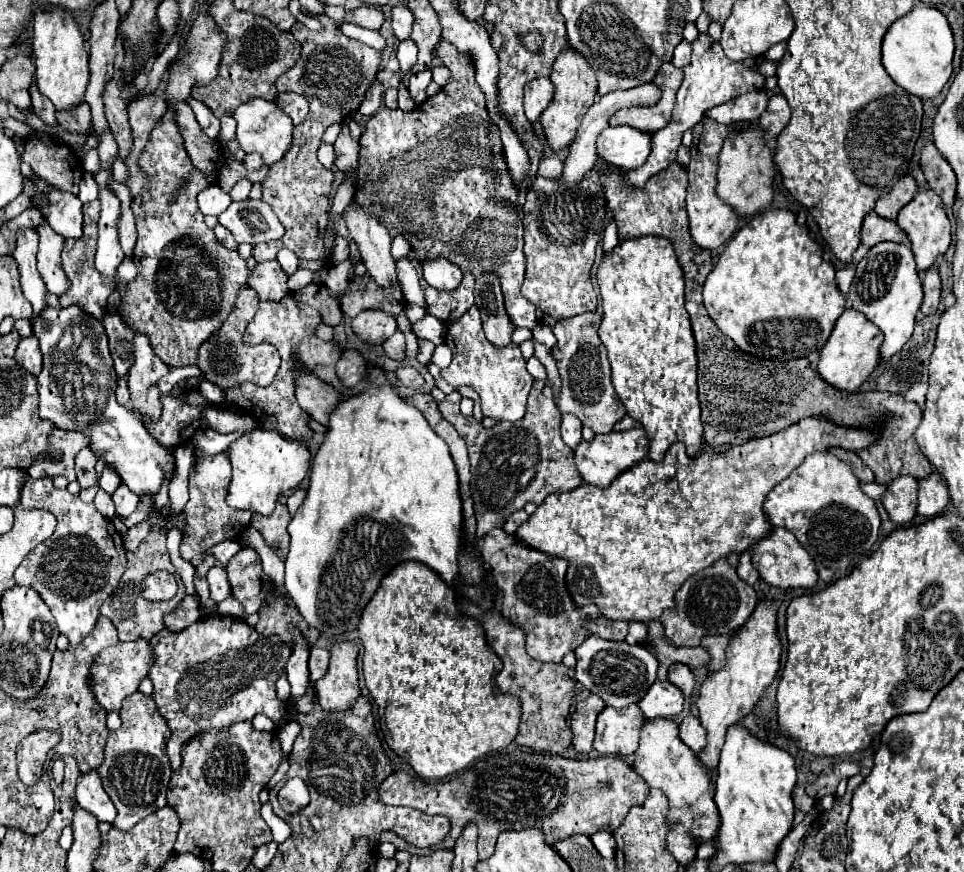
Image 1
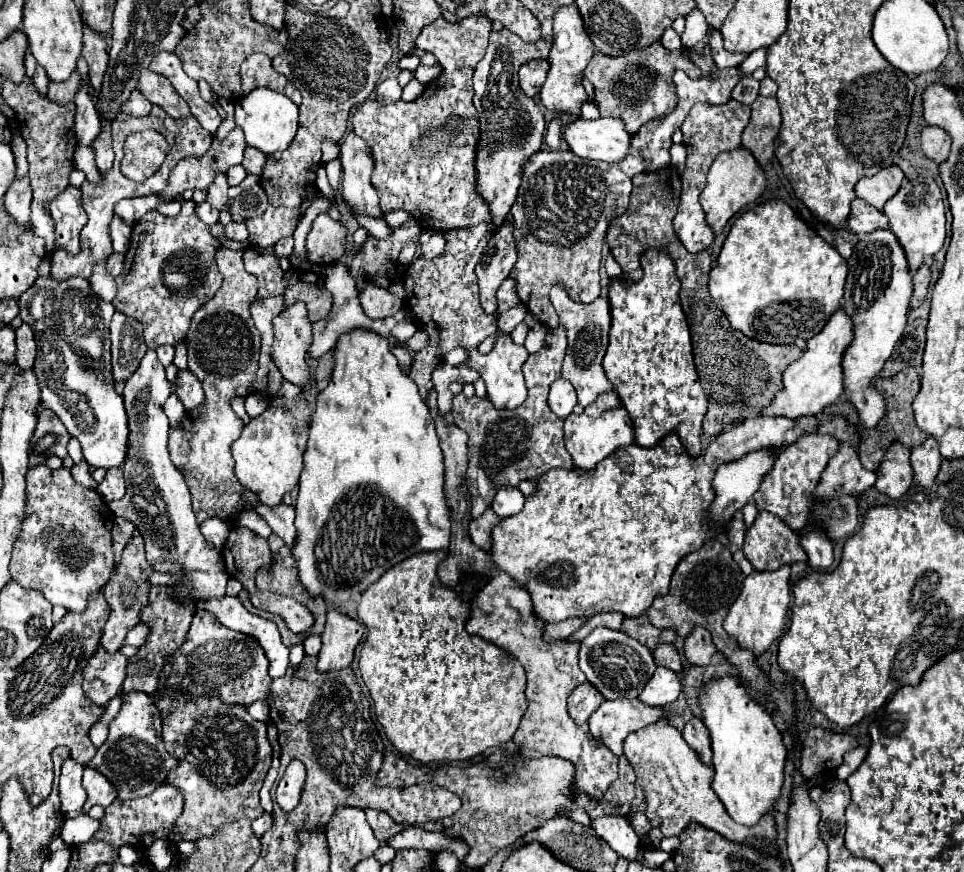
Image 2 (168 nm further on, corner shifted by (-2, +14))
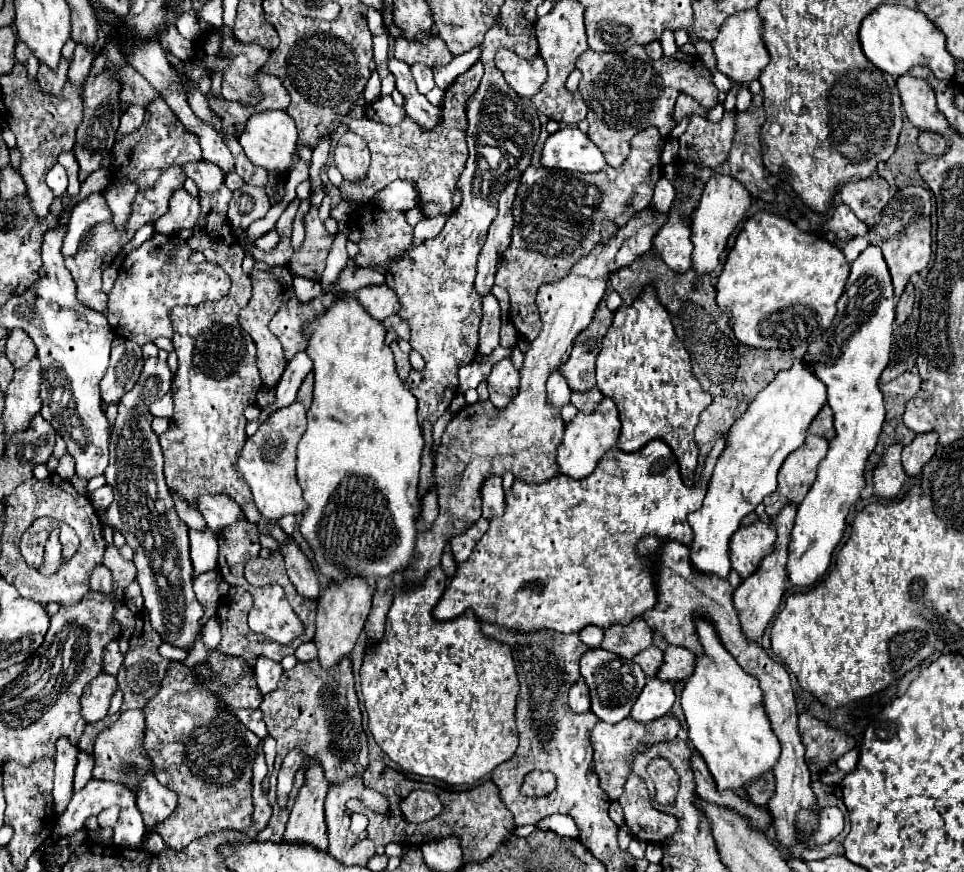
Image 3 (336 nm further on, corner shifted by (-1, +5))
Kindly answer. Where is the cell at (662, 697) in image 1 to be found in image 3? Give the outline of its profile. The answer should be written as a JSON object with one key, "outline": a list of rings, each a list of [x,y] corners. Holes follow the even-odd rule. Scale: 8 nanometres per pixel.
{"outline":[[[648,678],[644,690],[640,692],[640,696],[630,712],[630,718],[638,720],[638,722],[650,722],[650,720],[662,718],[664,714],[670,712],[674,700],[676,700],[676,694],[674,694],[672,682]]]}

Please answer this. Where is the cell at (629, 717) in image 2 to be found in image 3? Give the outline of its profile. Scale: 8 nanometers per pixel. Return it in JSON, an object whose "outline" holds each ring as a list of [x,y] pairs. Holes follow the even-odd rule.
{"outline":[[[666,714],[658,720],[652,722],[636,722],[632,718],[624,718],[618,724],[608,724],[608,722],[598,722],[592,730],[592,746],[594,746],[594,772],[598,774],[598,780],[602,784],[602,790],[610,796],[610,800],[618,800],[622,796],[626,778],[630,774],[630,752],[636,750],[638,746],[650,746],[654,742],[662,740],[674,740],[678,736],[680,722],[676,716]]]}

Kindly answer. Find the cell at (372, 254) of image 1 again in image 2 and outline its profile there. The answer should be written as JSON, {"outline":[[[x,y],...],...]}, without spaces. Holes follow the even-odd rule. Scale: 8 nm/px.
{"outline":[[[349,131],[341,145],[339,159],[343,165],[341,197],[347,203],[349,213],[353,217],[355,215],[383,217],[383,211],[379,205],[379,195],[377,195],[375,187],[371,185],[371,171],[374,169],[374,164],[365,141],[359,139],[353,131]]]}

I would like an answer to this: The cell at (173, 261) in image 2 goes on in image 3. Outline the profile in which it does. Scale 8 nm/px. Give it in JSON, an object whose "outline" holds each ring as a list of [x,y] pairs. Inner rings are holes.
{"outline":[[[154,234],[150,240],[146,240],[138,250],[130,252],[126,256],[126,260],[120,266],[120,274],[114,282],[114,288],[108,296],[108,312],[106,318],[114,330],[116,336],[122,336],[126,340],[136,342],[138,346],[146,344],[146,342],[154,342],[154,338],[158,336],[166,336],[172,338],[172,324],[168,318],[170,308],[180,306],[180,304],[202,304],[206,300],[220,300],[226,296],[226,292],[230,290],[230,278],[226,276],[226,272],[220,266],[214,266],[210,262],[202,262],[202,264],[190,264],[188,258],[194,254],[192,248],[188,248],[188,244],[176,242],[176,236],[172,234]],[[170,250],[174,250],[174,260],[168,260]]]}

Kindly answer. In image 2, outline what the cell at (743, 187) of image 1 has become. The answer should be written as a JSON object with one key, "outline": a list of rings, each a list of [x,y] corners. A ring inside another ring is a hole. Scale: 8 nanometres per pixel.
{"outline":[[[743,147],[721,153],[713,161],[713,165],[709,169],[709,177],[707,177],[707,187],[699,197],[699,201],[705,209],[705,215],[707,215],[707,223],[715,229],[715,233],[721,233],[725,223],[735,213],[739,213],[743,207],[755,203],[761,197],[761,193],[765,191],[765,187],[767,187],[765,169],[755,161],[753,153],[747,153],[747,149],[743,149]]]}

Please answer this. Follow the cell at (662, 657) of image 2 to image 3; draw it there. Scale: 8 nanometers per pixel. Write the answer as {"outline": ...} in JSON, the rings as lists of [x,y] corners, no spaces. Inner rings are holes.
{"outline":[[[648,646],[646,650],[638,652],[632,658],[632,662],[636,662],[644,670],[646,676],[656,676],[656,672],[658,672],[658,668],[662,664],[662,650],[656,648],[656,646]]]}

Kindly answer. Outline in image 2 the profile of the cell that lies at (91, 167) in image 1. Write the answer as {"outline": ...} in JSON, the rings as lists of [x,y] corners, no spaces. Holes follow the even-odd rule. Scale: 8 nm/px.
{"outline":[[[83,83],[83,87],[79,89],[79,93],[75,97],[75,105],[77,105],[77,113],[75,113],[77,141],[81,145],[91,145],[91,141],[95,141],[95,137],[99,137],[101,121],[99,121],[95,105],[93,105],[89,93],[87,93],[85,83]]]}

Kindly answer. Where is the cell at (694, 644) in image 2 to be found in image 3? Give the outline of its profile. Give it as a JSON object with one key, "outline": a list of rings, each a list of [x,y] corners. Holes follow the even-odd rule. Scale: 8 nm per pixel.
{"outline":[[[668,646],[664,650],[664,660],[662,660],[662,666],[658,668],[656,678],[670,680],[670,682],[686,680],[694,670],[694,658],[696,656],[686,648]]]}

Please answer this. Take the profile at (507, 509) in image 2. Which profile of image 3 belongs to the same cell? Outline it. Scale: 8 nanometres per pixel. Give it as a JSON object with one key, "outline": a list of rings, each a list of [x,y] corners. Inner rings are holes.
{"outline":[[[490,476],[490,478],[486,478],[486,482],[482,486],[482,516],[484,518],[500,516],[504,510],[506,510],[506,504],[504,504],[502,478]]]}

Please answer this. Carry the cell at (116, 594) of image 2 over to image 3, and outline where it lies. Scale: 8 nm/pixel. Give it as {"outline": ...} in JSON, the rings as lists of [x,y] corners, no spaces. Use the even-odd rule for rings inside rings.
{"outline":[[[112,640],[104,650],[104,672],[116,676],[122,666],[122,660],[124,660],[124,654],[118,650],[118,640]]]}

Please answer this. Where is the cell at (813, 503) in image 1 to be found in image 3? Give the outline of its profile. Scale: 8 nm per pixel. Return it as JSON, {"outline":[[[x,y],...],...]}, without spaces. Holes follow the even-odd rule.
{"outline":[[[814,434],[806,436],[806,442],[794,450],[778,472],[778,488],[764,498],[766,514],[774,518],[786,502],[800,504],[816,480],[816,468],[828,452],[828,442]]]}

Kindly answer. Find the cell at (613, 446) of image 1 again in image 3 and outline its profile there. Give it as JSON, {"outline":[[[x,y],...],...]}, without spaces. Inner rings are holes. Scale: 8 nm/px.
{"outline":[[[602,398],[602,402],[598,404],[598,408],[592,414],[578,412],[566,424],[564,438],[562,438],[558,452],[556,452],[556,462],[558,462],[560,472],[574,478],[574,480],[590,476],[594,472],[598,460],[602,458],[602,454],[616,446],[618,434],[620,434],[620,416],[618,416],[616,404],[610,398]]]}

